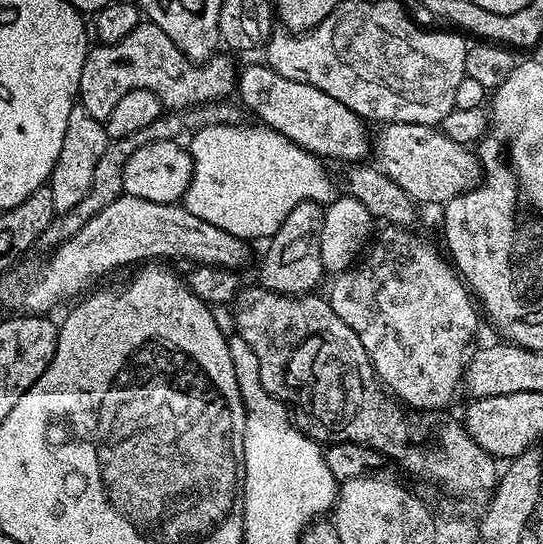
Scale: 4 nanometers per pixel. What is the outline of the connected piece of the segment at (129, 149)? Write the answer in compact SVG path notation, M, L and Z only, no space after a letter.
M224 99L205 105L196 105L189 109L164 111L160 117L153 119L153 123L149 123L149 127L141 127L141 131L133 131L133 135L108 140L104 154L97 161L97 171L93 175L93 183L89 187L85 199L81 199L81 203L76 209L71 210L69 213L58 214L51 220L49 227L45 227L45 231L41 235L38 248L40 250L54 251L73 235L77 235L77 231L81 231L81 227L85 227L87 220L93 215L97 215L97 211L101 211L106 205L113 203L113 199L124 196L123 168L125 163L129 163L129 155L133 155L133 151L141 151L141 147L158 141L179 141L182 138L182 133L188 132L187 134L190 134L196 129L204 129L206 125L240 124L240 106L238 104L235 104L236 106L230 105L231 103L230 100Z

